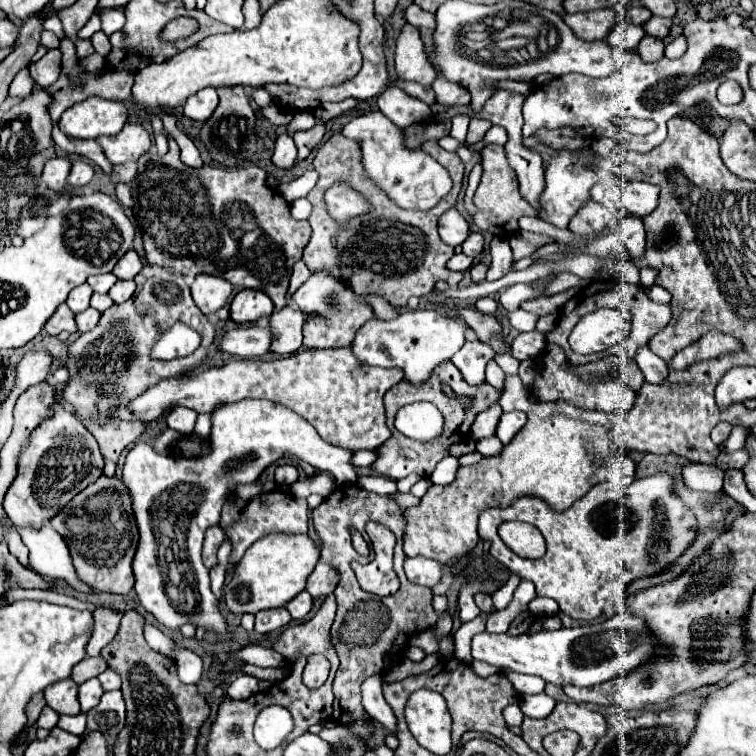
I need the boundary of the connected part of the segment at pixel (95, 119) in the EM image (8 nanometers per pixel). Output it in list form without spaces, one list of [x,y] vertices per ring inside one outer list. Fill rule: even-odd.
[[[88,97],[68,107],[58,125],[70,137],[96,139],[100,135],[116,135],[128,121],[128,111],[122,101]]]

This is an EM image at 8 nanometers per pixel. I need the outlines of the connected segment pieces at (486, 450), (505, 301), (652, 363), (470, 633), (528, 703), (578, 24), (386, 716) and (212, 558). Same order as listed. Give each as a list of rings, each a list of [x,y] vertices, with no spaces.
[[[486,437],[486,439],[476,441],[476,451],[484,457],[492,457],[492,455],[498,455],[502,451],[502,443],[498,437]]]
[[[512,285],[512,287],[506,287],[502,293],[500,293],[500,305],[506,309],[506,311],[516,311],[520,307],[520,303],[524,299],[532,299],[532,297],[538,297],[540,293],[534,293],[534,289],[530,289],[530,285]]]
[[[646,345],[636,351],[634,361],[644,373],[644,379],[648,383],[662,383],[666,379],[666,363],[660,357],[656,357],[652,351],[648,351]]]
[[[482,613],[478,619],[470,621],[470,623],[464,623],[456,633],[454,633],[454,641],[456,641],[456,657],[460,661],[466,661],[466,663],[472,663],[472,653],[470,653],[470,641],[476,633],[482,633],[484,631],[484,625],[486,625],[486,613]]]
[[[538,693],[538,695],[522,695],[518,705],[524,715],[534,719],[544,719],[552,713],[552,709],[556,707],[556,701],[546,693]]]
[[[596,9],[588,13],[564,15],[566,25],[584,41],[604,41],[612,27],[618,23],[618,13],[614,9]]]
[[[370,675],[364,679],[362,705],[364,705],[366,713],[372,715],[372,719],[382,723],[390,731],[396,731],[396,717],[382,695],[382,681],[384,681],[384,675]]]
[[[216,525],[216,527],[210,527],[210,529],[206,531],[202,557],[204,557],[204,565],[206,565],[208,569],[212,569],[212,567],[218,565],[216,553],[218,553],[218,547],[224,543],[224,539],[226,539],[226,535],[224,535],[224,531],[222,531],[218,525]]]

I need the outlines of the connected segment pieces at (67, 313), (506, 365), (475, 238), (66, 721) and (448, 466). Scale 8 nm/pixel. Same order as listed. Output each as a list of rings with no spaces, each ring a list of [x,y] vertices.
[[[62,303],[56,313],[48,319],[46,323],[46,333],[48,335],[58,335],[62,331],[68,331],[68,333],[76,333],[78,327],[76,327],[76,321],[74,321],[74,313],[70,311],[70,307],[66,303]]]
[[[500,353],[494,357],[494,361],[500,365],[500,369],[506,373],[506,375],[516,375],[518,373],[518,365],[520,361],[512,357],[512,353]]]
[[[470,233],[468,239],[462,243],[462,251],[468,255],[468,257],[478,257],[484,249],[484,237],[480,233]]]
[[[80,713],[80,715],[74,715],[74,717],[68,717],[68,715],[62,715],[60,721],[58,721],[58,727],[72,733],[72,735],[78,735],[82,737],[86,733],[86,715]]]
[[[447,456],[436,465],[436,469],[430,475],[430,481],[433,484],[448,485],[454,481],[456,477],[456,469],[458,469],[458,459],[453,456]]]

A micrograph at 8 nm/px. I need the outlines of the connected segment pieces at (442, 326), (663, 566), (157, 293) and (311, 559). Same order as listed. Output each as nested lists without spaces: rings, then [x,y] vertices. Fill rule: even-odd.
[[[416,309],[402,311],[396,319],[390,321],[368,321],[352,343],[354,355],[368,365],[378,367],[400,367],[404,371],[404,379],[412,385],[422,385],[432,369],[444,361],[450,361],[460,347],[466,343],[466,325],[454,321],[446,313],[436,309]]]
[[[656,473],[652,477],[634,479],[628,487],[614,487],[612,483],[604,481],[594,485],[582,499],[574,501],[572,507],[566,511],[554,511],[548,503],[538,497],[518,497],[508,507],[488,507],[480,513],[478,533],[482,539],[492,541],[490,553],[496,561],[506,565],[512,573],[520,575],[522,579],[530,579],[536,585],[536,593],[540,597],[550,597],[560,605],[560,611],[576,621],[592,621],[602,615],[604,605],[614,595],[624,595],[628,585],[636,579],[654,577],[678,563],[682,553],[694,543],[696,539],[696,517],[694,513],[682,503],[682,499],[674,493],[674,477],[670,473]],[[504,521],[526,521],[540,529],[546,539],[546,553],[540,559],[524,559],[518,557],[498,535],[498,527]]]
[[[144,265],[134,281],[138,285],[138,295],[104,311],[100,323],[70,347],[70,359],[66,365],[70,371],[70,381],[66,383],[62,397],[74,407],[74,411],[82,413],[82,417],[98,415],[116,407],[118,403],[126,403],[128,399],[134,399],[138,393],[152,387],[152,383],[158,383],[166,377],[184,375],[186,369],[206,359],[206,351],[214,341],[214,325],[198,311],[192,301],[190,287],[180,275],[172,275],[156,265]],[[176,321],[194,327],[202,335],[198,353],[184,359],[152,361],[148,353],[156,337],[162,329],[168,329]]]
[[[276,533],[258,539],[242,557],[234,577],[224,587],[224,603],[232,613],[256,613],[284,607],[306,589],[306,579],[320,559],[320,547],[308,535]]]

